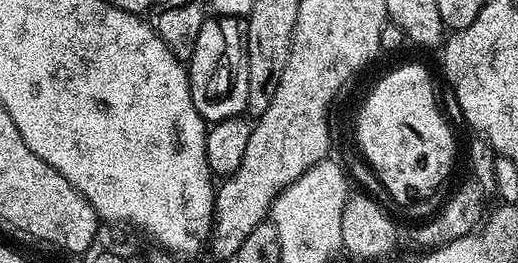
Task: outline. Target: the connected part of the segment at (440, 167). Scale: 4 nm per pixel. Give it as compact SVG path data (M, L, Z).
M401 65L374 83L373 90L357 109L357 145L374 175L381 180L382 187L400 203L432 197L438 192L437 188L453 169L453 133L437 106L433 81L423 66Z

